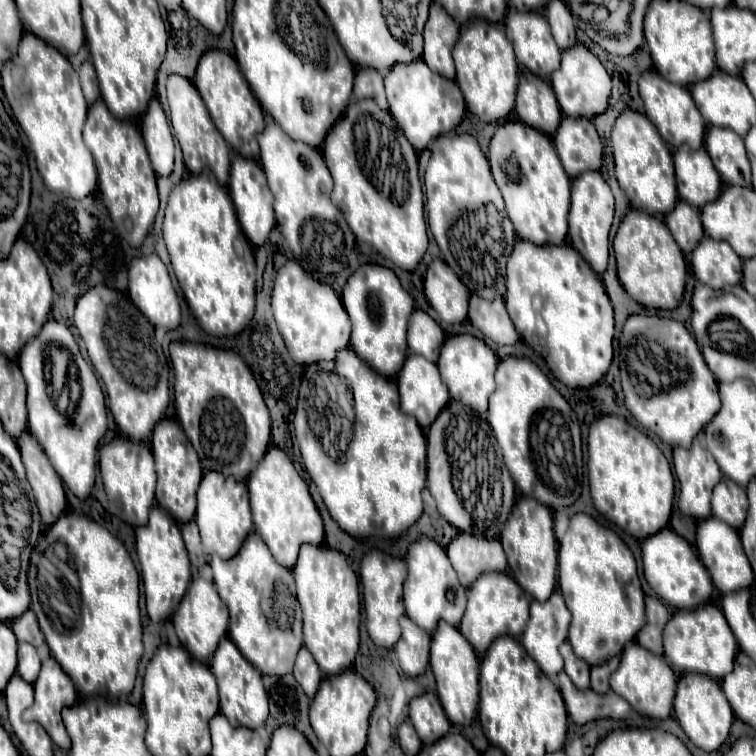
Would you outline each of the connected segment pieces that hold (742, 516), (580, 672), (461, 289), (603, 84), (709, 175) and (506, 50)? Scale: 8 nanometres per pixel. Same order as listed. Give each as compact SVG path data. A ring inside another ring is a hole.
M722 477L722 481L716 485L712 493L714 517L728 523L734 529L740 529L746 521L746 511L748 511L746 489L740 489L740 485L732 485L728 477Z
M568 641L560 647L560 653L564 657L564 671L572 679L576 689L580 689L580 691L590 689L590 667L582 659L578 659L574 655L574 651L572 651Z
M434 259L430 263L424 277L424 293L444 323L454 325L466 319L470 293L442 259Z
M574 45L568 53L562 53L560 69L550 77L552 89L556 93L558 105L566 117L586 117L592 119L608 109L610 97L610 75L606 73L604 65L594 57L584 45Z
M676 149L674 151L674 167L676 167L676 183L678 195L688 205L702 209L706 203L716 201L722 189L720 175L712 169L712 161L708 161L708 153L702 149Z
M470 21L456 43L454 49L456 63L456 83L464 95L466 107L484 123L498 123L508 117L516 101L518 85L518 65L512 53L512 43L504 37L500 25L488 25L488 21Z

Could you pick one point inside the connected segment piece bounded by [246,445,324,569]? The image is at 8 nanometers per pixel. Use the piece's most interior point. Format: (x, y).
(285, 516)

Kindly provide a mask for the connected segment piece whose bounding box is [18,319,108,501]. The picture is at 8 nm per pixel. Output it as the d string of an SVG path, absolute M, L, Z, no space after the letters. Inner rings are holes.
M48 319L44 329L40 331L40 337L36 337L36 341L32 341L32 345L28 345L28 349L22 349L22 353L18 357L18 365L20 365L20 371L28 385L28 431L38 441L38 445L44 449L44 453L48 455L52 467L56 469L56 473L60 475L64 485L80 501L84 501L94 487L98 443L108 431L106 403L104 403L104 393L100 389L100 383L98 383L92 367L88 367L88 363L84 361L72 331L64 323L58 323L54 319ZM50 343L56 343L56 345L72 351L72 357L76 357L76 365L80 369L80 387L84 389L84 397L80 397L80 413L76 413L76 421L72 421L72 425L68 425L68 421L64 421L64 417L60 417L60 413L56 413L56 409L52 409L52 401L48 401L48 393L44 393L44 349Z

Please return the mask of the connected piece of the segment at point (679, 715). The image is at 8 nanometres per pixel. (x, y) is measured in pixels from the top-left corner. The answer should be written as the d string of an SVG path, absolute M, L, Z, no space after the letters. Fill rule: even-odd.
M688 673L680 677L674 699L674 715L680 727L684 729L684 733L688 735L688 739L704 751L716 751L728 739L734 721L734 713L718 681L712 681L710 677L704 677L700 673Z

